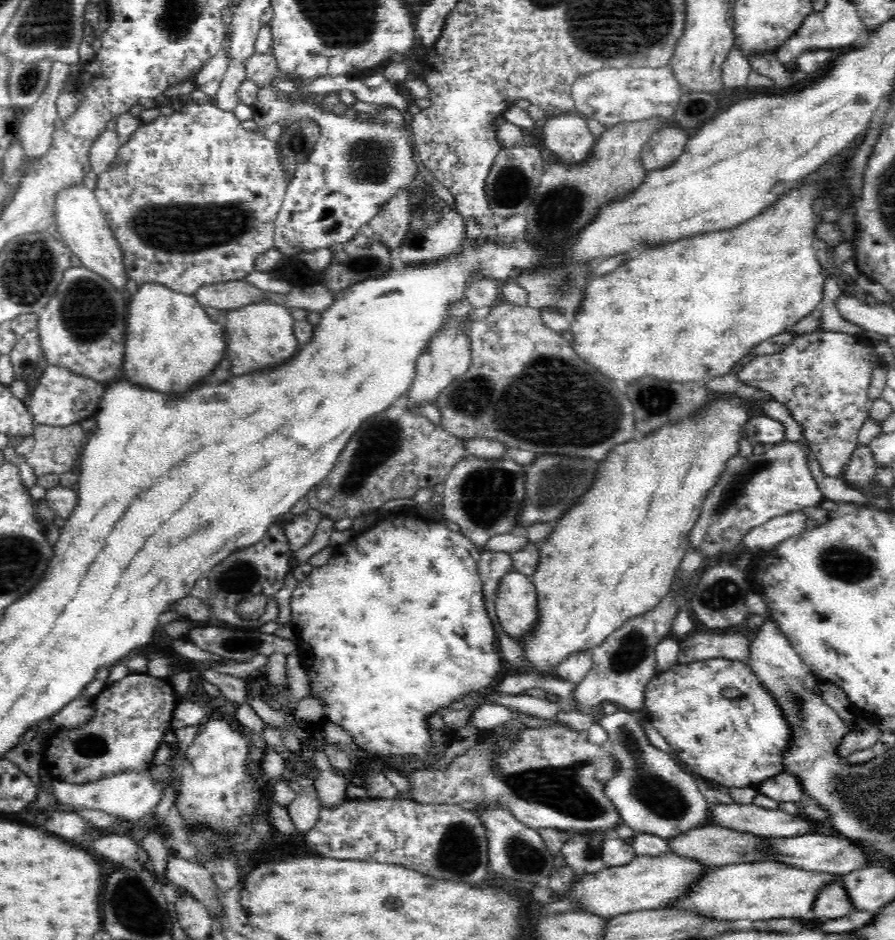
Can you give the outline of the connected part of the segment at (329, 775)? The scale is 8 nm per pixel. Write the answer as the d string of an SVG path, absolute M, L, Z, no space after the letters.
M322 743L318 744L318 750L314 754L313 763L321 771L321 775L314 780L316 795L319 796L321 804L324 806L338 806L342 802L342 778L339 771L330 763L327 755L323 751Z

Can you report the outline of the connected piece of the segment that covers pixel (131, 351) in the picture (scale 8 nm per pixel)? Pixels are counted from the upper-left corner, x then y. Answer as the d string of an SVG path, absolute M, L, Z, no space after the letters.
M143 283L139 286L138 292L132 294L132 300L130 300L130 322L127 324L128 332L124 332L125 337L125 350L123 353L123 367L124 375L123 378L129 380L132 384L138 384L138 386L146 386L146 388L152 388L152 390L157 390L158 392L164 392L164 394L182 394L194 386L198 386L206 376L210 374L218 362L222 358L226 358L226 331L222 327L221 320L212 320L210 316L204 310L204 307L198 303L194 295L184 295L174 292L174 290L169 290L166 286L158 283Z

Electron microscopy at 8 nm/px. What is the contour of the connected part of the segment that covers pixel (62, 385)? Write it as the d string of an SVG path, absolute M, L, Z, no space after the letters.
M48 365L34 388L27 406L35 425L70 426L94 417L107 384L86 378L61 366Z

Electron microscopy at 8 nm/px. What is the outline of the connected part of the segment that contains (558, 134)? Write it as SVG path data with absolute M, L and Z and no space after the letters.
M570 112L546 120L542 136L546 148L556 154L561 162L570 165L590 158L595 146L587 119L577 113Z

